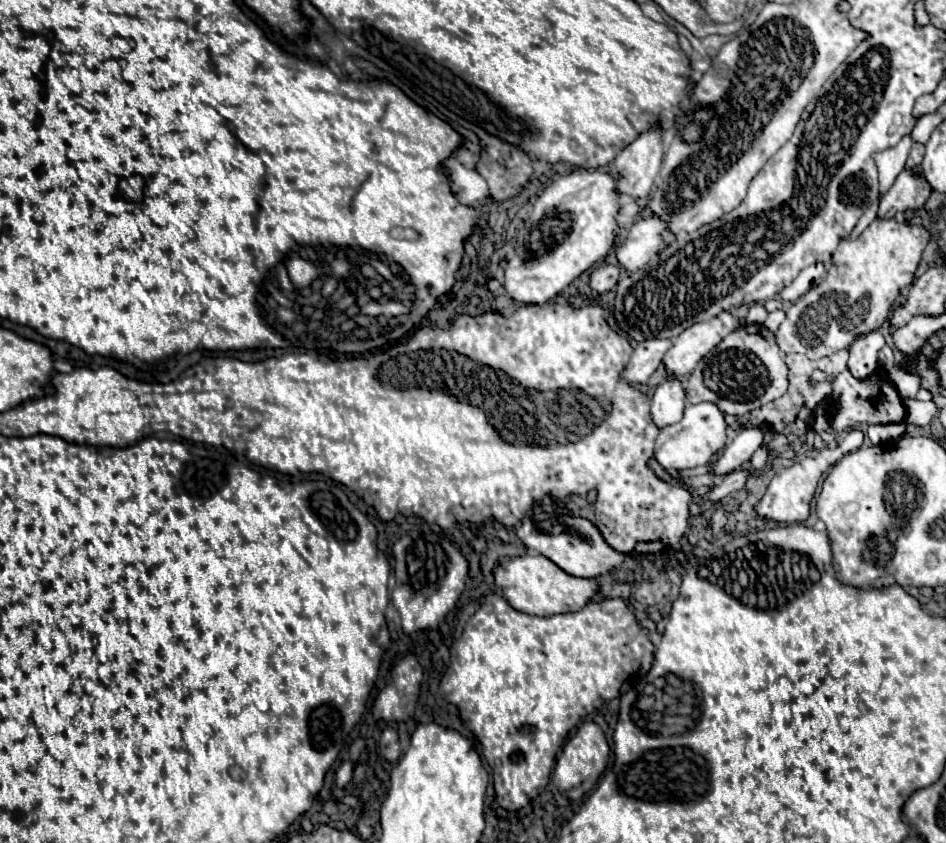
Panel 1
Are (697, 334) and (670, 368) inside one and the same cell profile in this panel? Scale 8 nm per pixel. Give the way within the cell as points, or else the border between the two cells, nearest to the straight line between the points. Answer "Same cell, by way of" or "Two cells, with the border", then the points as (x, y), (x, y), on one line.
Same cell, by way of (682, 350)

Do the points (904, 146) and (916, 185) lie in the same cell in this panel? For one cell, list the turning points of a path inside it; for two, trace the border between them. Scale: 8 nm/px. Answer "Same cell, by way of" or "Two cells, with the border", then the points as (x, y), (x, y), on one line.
Two cells, with the border (880, 195), (886, 194), (889, 191), (897, 176), (905, 168), (914, 142)

